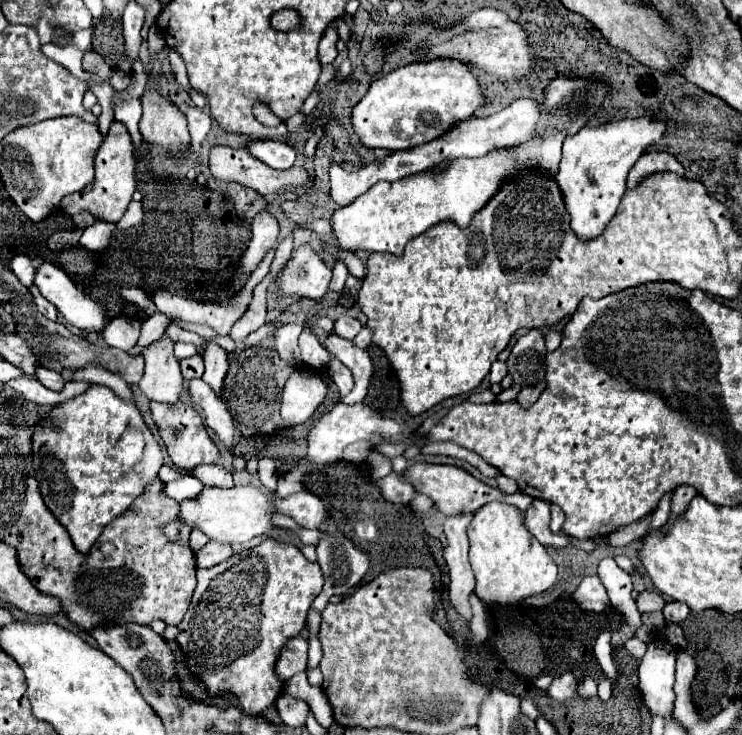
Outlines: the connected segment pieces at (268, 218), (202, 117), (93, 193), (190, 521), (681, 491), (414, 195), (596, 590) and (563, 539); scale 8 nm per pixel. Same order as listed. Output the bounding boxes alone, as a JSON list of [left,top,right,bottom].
[[231,205,279,291],[185,105,212,159],[61,121,135,223],[161,485,277,543],[673,485,697,511],[331,79,609,257],[573,575,609,611],[525,499,569,549]]

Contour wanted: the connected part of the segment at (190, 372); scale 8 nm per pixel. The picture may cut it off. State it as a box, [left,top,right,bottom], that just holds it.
[181,355,203,379]

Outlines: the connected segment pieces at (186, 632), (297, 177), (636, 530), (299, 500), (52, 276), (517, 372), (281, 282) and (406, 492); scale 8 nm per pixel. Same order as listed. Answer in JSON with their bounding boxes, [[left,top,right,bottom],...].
[[179,539,323,715],[209,145,309,195],[607,513,653,547],[275,491,327,529],[35,261,105,331],[507,329,545,389],[275,243,331,299],[377,473,415,503]]

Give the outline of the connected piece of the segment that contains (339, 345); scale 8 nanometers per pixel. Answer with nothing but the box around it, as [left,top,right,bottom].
[325,335,373,403]

